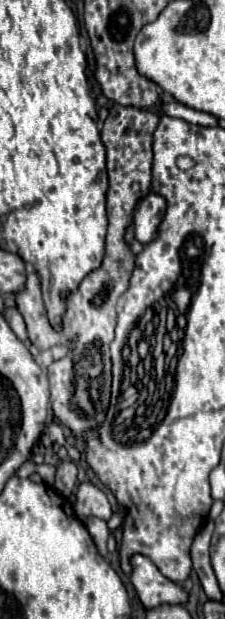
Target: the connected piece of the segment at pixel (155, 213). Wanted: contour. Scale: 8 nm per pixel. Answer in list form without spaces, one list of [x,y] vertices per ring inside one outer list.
[[[156,193],[146,195],[138,203],[136,215],[134,215],[134,233],[142,245],[148,245],[152,239],[156,239],[164,209],[166,209],[166,201]]]

